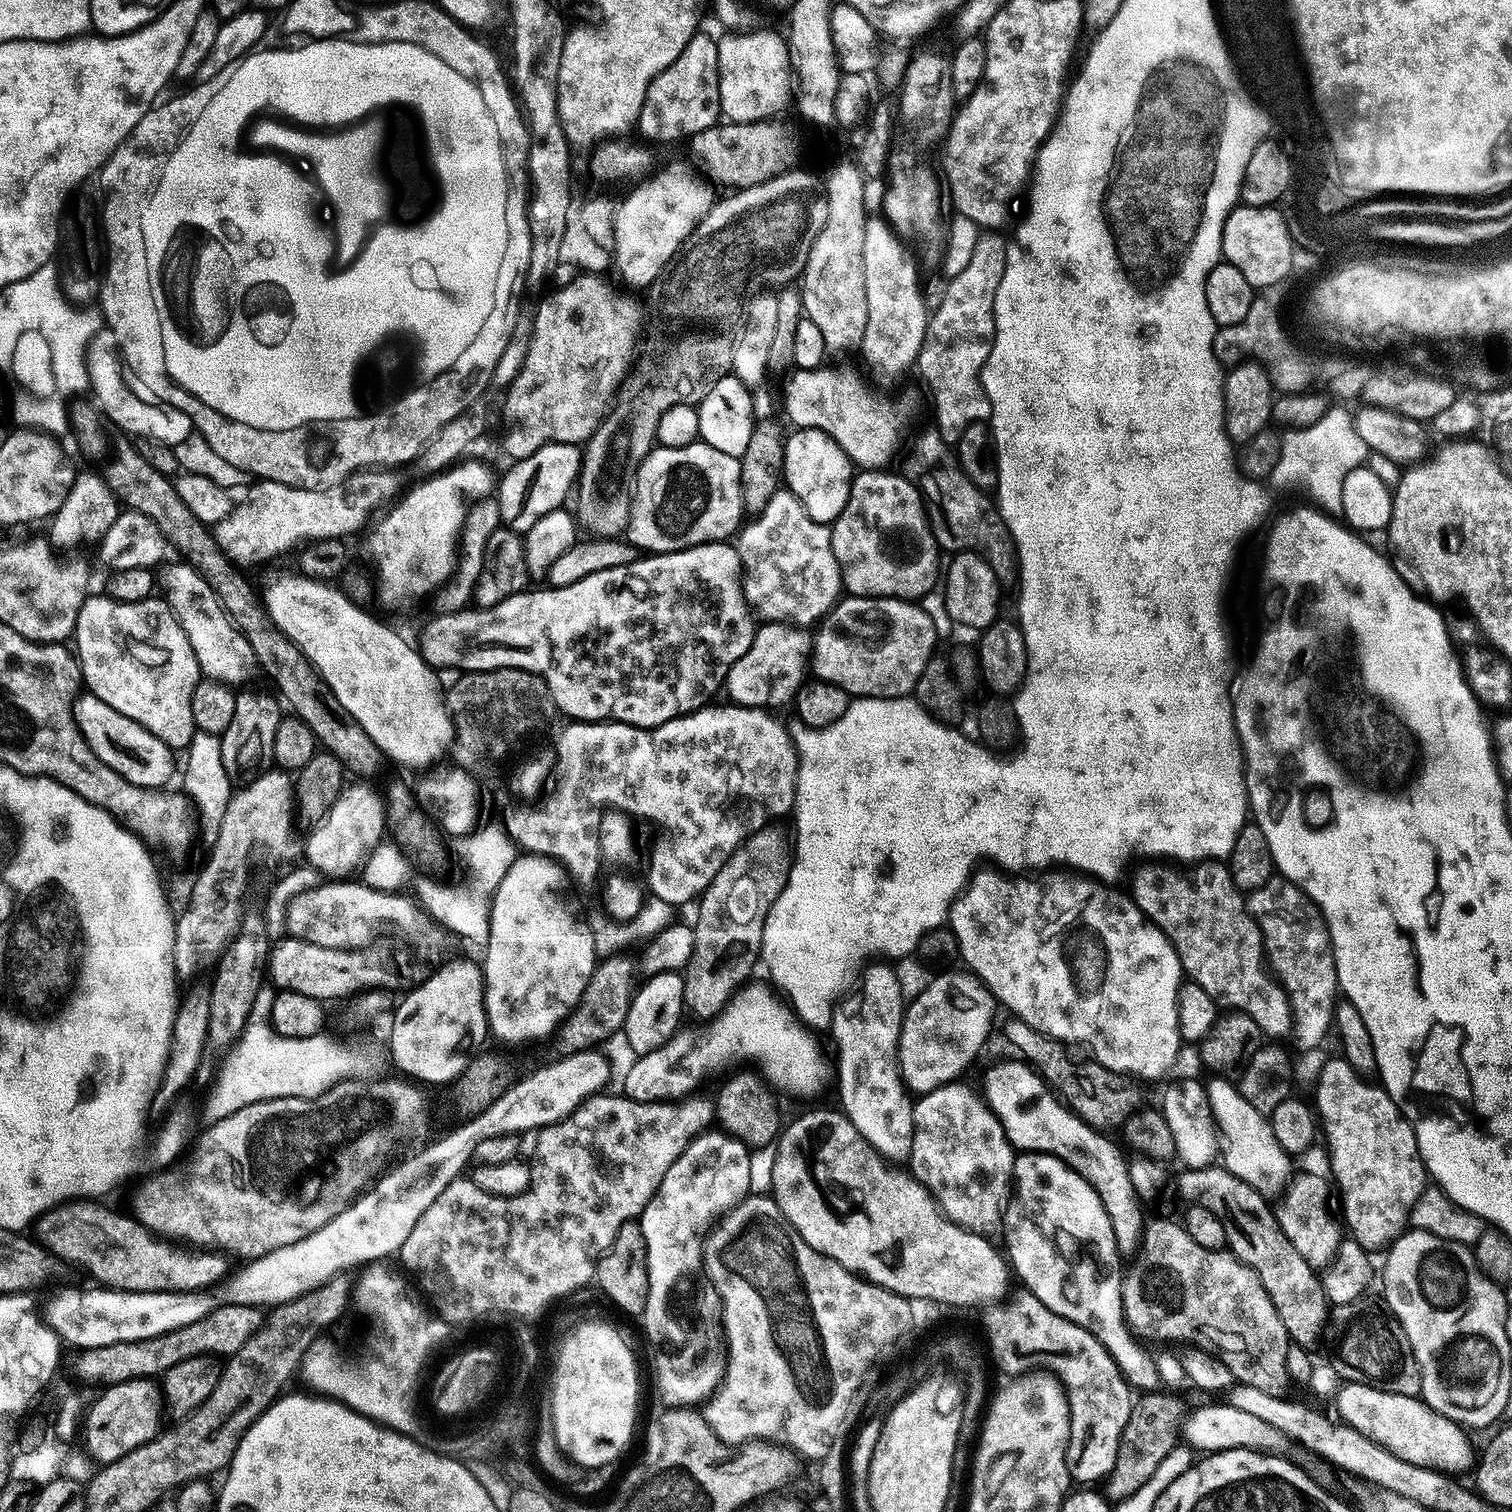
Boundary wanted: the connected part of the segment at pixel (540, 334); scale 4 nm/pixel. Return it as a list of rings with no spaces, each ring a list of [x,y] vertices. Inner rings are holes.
[[[596,274],[577,275],[569,284],[560,284],[557,292],[552,292],[541,304],[535,305],[536,317],[534,318],[534,334],[530,338],[528,353],[524,359],[524,365],[518,369],[516,377],[507,385],[504,396],[504,433],[500,436],[500,448],[509,456],[509,461],[515,462],[530,458],[538,450],[542,450],[544,444],[574,444],[583,445],[583,440],[588,440],[596,432],[604,411],[609,411],[618,389],[624,383],[624,377],[628,375],[633,363],[634,353],[638,348],[638,332],[636,336],[636,312],[632,308],[620,308],[618,301],[608,296],[608,288],[603,284],[601,277]]]

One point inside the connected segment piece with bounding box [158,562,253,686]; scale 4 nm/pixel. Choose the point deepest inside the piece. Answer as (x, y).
(222, 651)

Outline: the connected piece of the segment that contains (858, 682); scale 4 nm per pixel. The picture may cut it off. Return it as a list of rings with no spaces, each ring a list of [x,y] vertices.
[[[845,595],[843,599],[837,603],[836,607],[819,621],[818,627],[815,629],[814,635],[811,637],[810,644],[814,649],[814,658],[816,654],[816,668],[819,679],[830,682],[834,686],[838,686],[842,690],[846,690],[849,697],[863,698],[869,696],[870,698],[878,698],[879,700],[898,700],[901,698],[908,698],[916,691],[916,683],[918,678],[922,678],[922,670],[926,670],[926,662],[930,662],[930,658],[937,651],[936,643],[938,637],[934,630],[934,622],[930,622],[930,618],[926,615],[926,610],[921,608],[919,603],[911,600],[895,600],[889,596],[850,596]]]

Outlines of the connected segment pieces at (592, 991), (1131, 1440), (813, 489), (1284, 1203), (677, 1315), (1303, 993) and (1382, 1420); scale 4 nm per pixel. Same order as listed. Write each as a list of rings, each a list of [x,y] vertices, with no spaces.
[[[628,954],[603,957],[597,963],[596,972],[584,991],[579,1007],[576,1008],[570,1023],[563,1029],[565,1032],[560,1042],[559,1055],[565,1057],[574,1055],[576,1052],[595,1049],[619,1033],[626,1022],[626,1014],[630,1010],[632,997],[636,995],[637,987],[636,964],[628,957]]]
[[[1149,1391],[1141,1395],[1132,1405],[1126,1430],[1122,1430],[1116,1465],[1106,1477],[1109,1492],[1107,1495],[1113,1501],[1124,1500],[1130,1494],[1134,1494],[1134,1490],[1139,1490],[1153,1476],[1154,1470],[1158,1470],[1162,1458],[1166,1458],[1166,1454],[1170,1454],[1170,1450],[1174,1450],[1181,1439],[1182,1425],[1186,1420],[1184,1400],[1172,1392],[1162,1391]]]
[[[796,428],[784,441],[783,483],[787,491],[793,492],[802,502],[806,514],[814,522],[831,525],[842,514],[846,498],[850,498],[850,486],[854,475],[851,458],[822,430],[817,428]]]
[[[1300,1172],[1289,1179],[1283,1189],[1284,1197],[1274,1211],[1281,1232],[1293,1243],[1294,1249],[1315,1270],[1322,1270],[1332,1259],[1342,1241],[1340,1228],[1328,1213],[1328,1184],[1316,1172]]]
[[[705,1130],[695,1140],[690,1141],[687,1150],[676,1159],[674,1166],[670,1166],[670,1170],[666,1170],[666,1178],[662,1178],[662,1182],[658,1186],[654,1198],[644,1207],[644,1212],[638,1218],[640,1229],[646,1238],[646,1250],[648,1251],[648,1297],[646,1298],[646,1310],[642,1317],[642,1323],[644,1323],[644,1332],[648,1335],[649,1342],[656,1344],[657,1356],[652,1360],[653,1366],[656,1367],[656,1388],[660,1391],[661,1398],[665,1400],[663,1403],[668,1406],[696,1406],[702,1401],[705,1401],[712,1395],[716,1385],[720,1383],[726,1363],[726,1352],[722,1347],[725,1339],[720,1319],[720,1296],[714,1291],[703,1271],[701,1271],[702,1257],[704,1255],[704,1237],[708,1235],[712,1225],[717,1223],[725,1212],[728,1212],[734,1205],[739,1204],[745,1196],[749,1195],[751,1188],[748,1187],[752,1184],[751,1154],[753,1155],[753,1153],[750,1151],[749,1145],[729,1134],[727,1131],[712,1131]]]
[[[1283,878],[1268,880],[1266,886],[1247,893],[1246,907],[1260,928],[1267,963],[1288,994],[1292,1007],[1291,1039],[1296,1039],[1302,1051],[1312,1052],[1333,1031],[1332,1011],[1338,996],[1328,929],[1308,913],[1309,905],[1300,889]]]
[[[1344,1382],[1339,1386],[1341,1388],[1336,1392],[1335,1415],[1366,1438],[1381,1444],[1390,1454],[1411,1464],[1435,1470],[1464,1468],[1468,1463],[1473,1463],[1474,1452],[1472,1456],[1472,1444],[1466,1436],[1468,1434],[1451,1420],[1438,1415],[1423,1399],[1390,1394],[1380,1388],[1371,1388],[1368,1384]]]

